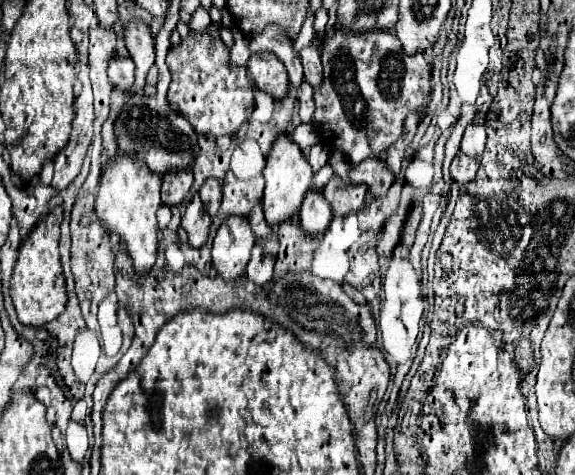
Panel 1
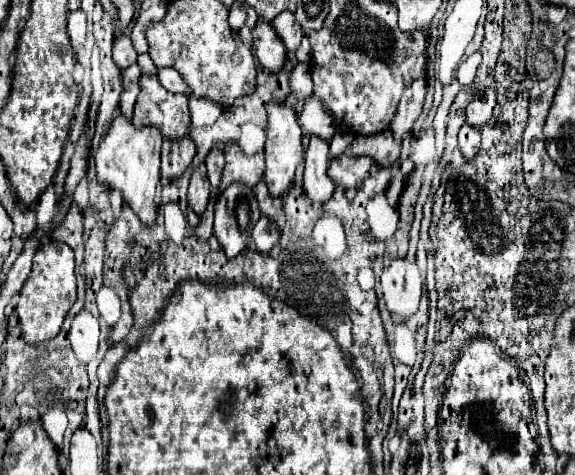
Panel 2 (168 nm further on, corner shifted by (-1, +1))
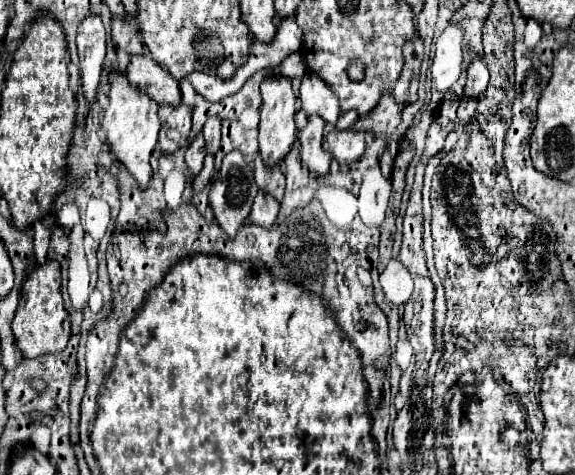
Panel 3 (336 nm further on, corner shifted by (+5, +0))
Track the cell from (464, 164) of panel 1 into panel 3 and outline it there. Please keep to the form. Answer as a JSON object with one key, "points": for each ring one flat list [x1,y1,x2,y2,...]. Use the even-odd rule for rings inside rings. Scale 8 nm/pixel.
{"points":[[467,95,461,97,459,109,457,109,457,115,459,115,461,123,467,123,471,119,471,115,475,113,475,107,477,107,477,99,475,97,467,97]]}

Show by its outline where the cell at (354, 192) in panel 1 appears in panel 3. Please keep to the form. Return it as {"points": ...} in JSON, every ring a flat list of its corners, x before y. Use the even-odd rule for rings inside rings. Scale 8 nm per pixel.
{"points":[[351,127,345,131,333,129,327,133,325,143,341,165,351,165,365,151,365,133,353,133]]}

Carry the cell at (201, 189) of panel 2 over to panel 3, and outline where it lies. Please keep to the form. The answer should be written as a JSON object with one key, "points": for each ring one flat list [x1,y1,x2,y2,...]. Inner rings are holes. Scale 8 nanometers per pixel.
{"points":[[197,133,185,153,185,163,193,175,197,175,203,169,203,159,205,159,205,139,201,137,201,133]]}

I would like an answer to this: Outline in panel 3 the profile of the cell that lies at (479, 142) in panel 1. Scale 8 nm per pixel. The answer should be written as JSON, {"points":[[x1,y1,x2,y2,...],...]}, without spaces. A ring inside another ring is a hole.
{"points":[[475,57,467,67,467,83,465,83,465,95,469,97,481,97,481,93,487,89,489,71,481,57]]}

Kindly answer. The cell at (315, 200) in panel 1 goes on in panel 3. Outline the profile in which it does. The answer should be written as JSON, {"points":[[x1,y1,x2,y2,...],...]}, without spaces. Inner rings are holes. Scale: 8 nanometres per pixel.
{"points":[[313,115,309,117,307,125,299,133,301,159,309,167,309,171,317,177,329,173,329,163,331,163,329,151,323,149,323,127,325,127,325,121]]}

